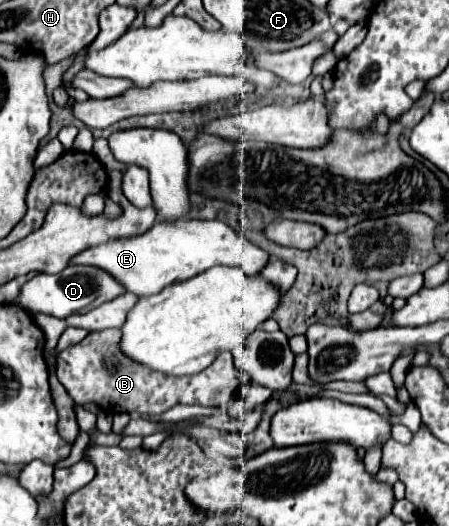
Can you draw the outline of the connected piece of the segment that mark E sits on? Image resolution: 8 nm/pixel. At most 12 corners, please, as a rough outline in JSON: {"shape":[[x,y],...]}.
{"shape":[[218,220],[156,222],[72,256],[152,296],[268,252]]}

